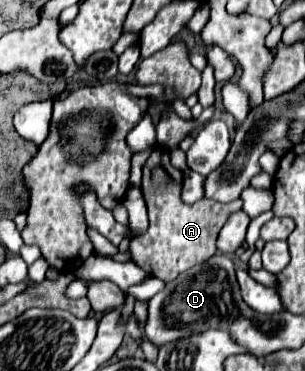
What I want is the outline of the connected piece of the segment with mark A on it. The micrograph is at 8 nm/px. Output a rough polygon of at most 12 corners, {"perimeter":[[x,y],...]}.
{"perimeter":[[168,154],[144,164],[148,234],[136,266],[162,282],[216,254],[242,200],[182,204]]}

